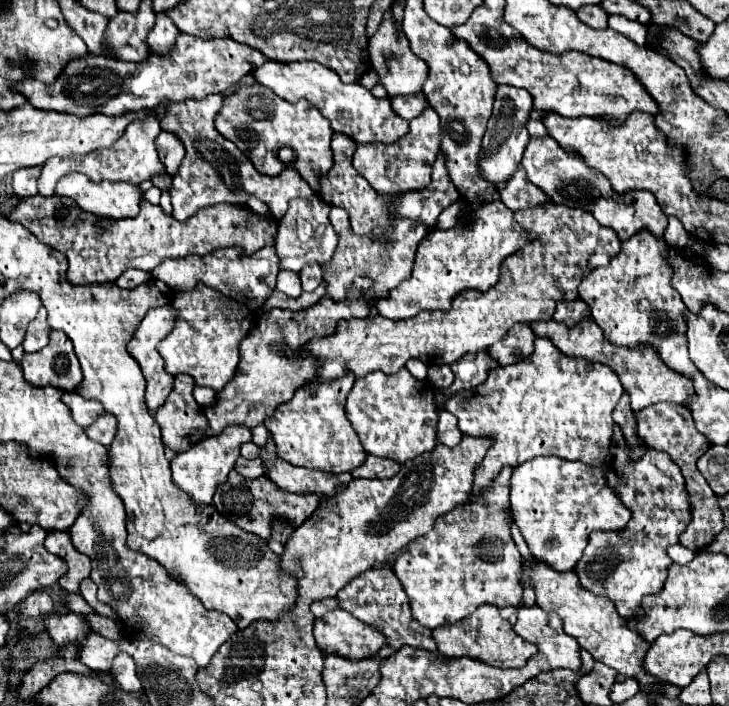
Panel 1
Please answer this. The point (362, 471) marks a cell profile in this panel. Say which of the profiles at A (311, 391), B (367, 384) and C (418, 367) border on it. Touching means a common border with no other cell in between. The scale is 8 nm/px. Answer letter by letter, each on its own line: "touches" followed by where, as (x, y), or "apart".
A: touches (359, 465)
B: touches (385, 457)
C: apart

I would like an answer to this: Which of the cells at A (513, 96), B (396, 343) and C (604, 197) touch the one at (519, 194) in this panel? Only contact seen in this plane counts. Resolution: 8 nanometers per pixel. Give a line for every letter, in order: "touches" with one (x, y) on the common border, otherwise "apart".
A: touches (511, 175)
B: touches (534, 207)
C: touches (535, 184)

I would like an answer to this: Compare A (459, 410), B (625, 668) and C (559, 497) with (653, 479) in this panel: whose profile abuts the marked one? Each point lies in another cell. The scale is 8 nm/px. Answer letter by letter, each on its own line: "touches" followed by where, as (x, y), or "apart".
A: touches (609, 445)
B: touches (599, 595)
C: touches (608, 529)

